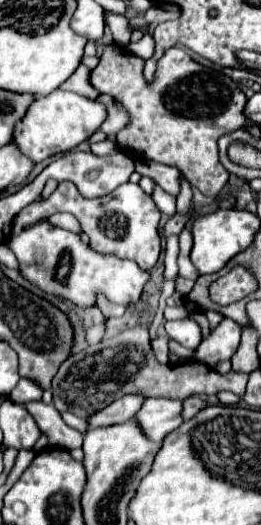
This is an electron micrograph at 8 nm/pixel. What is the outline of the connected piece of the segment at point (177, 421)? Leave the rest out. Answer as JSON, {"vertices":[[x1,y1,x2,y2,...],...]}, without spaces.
{"vertices":[[149,397,141,405,141,411,137,411,137,417,133,419,141,427,141,431,145,431,147,439,161,443,167,433,171,433,183,423,181,401]]}

